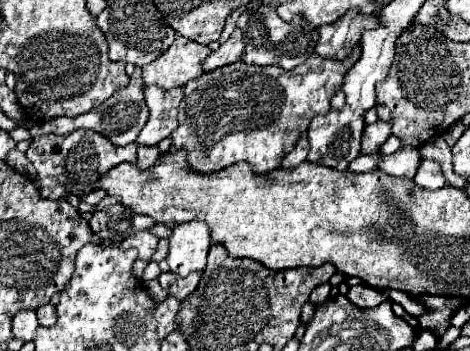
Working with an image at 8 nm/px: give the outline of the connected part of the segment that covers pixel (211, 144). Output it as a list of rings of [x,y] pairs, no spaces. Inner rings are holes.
[[[353,48],[351,56],[345,60],[313,54],[293,70],[279,66],[247,66],[239,60],[205,72],[199,80],[191,80],[183,86],[185,96],[179,104],[179,126],[171,134],[173,148],[187,150],[189,168],[201,174],[219,172],[241,160],[249,162],[257,174],[267,174],[281,166],[281,160],[295,148],[305,128],[309,128],[311,118],[331,108],[331,98],[341,88],[343,76],[359,56],[361,50]]]

